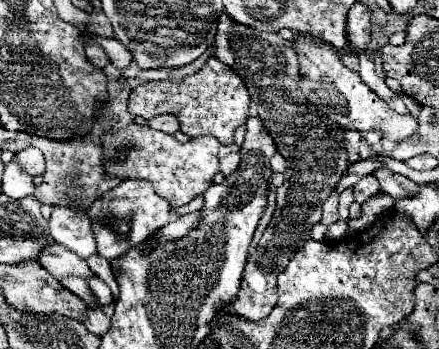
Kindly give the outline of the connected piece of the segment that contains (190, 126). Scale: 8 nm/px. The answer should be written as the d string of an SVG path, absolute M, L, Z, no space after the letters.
M211 57L203 69L187 77L187 81L151 81L133 89L128 99L128 110L143 119L171 113L179 119L179 131L185 135L211 135L219 143L227 145L233 143L235 127L243 125L249 117L249 93L235 71L231 71L219 59Z

